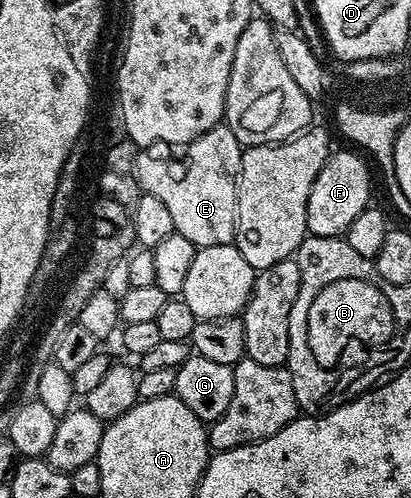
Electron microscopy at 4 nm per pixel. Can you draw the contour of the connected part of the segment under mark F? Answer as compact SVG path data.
M333 150L328 156L326 165L318 173L314 185L310 189L310 197L306 205L306 225L308 226L308 235L317 235L318 237L330 237L331 239L343 236L348 227L355 218L364 210L370 207L370 198L372 195L372 179L368 176L368 167L352 151Z

